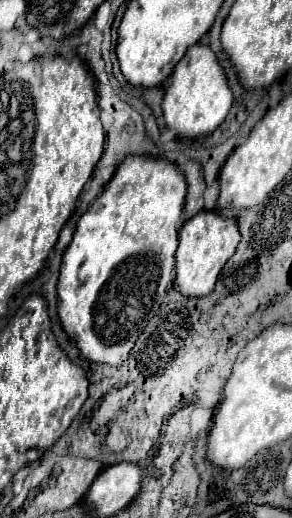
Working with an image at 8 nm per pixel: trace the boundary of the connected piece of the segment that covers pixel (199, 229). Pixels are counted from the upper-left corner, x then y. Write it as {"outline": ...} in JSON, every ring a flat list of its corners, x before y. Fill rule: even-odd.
{"outline":[[202,210,194,218,190,218,180,230,180,244,176,250,176,280,174,286,186,298,202,298,214,290,218,274,222,266,236,252,240,242,238,224,234,218,224,218,216,212]]}

